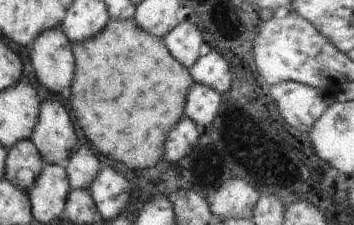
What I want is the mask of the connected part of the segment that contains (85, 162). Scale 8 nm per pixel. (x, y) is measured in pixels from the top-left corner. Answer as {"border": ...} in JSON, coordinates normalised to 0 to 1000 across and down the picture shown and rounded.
{"border":[[[215,658],[181,729],[203,840],[251,844],[285,756],[280,702],[246,658]]]}

